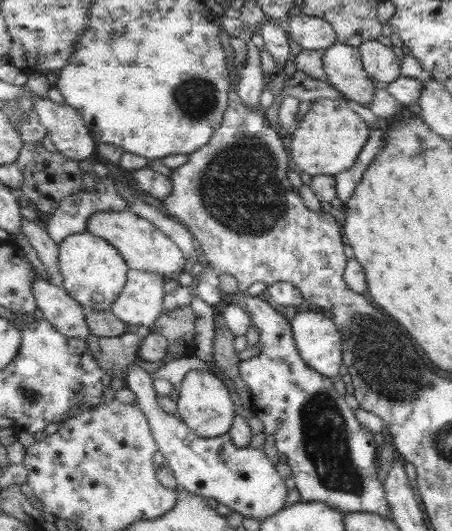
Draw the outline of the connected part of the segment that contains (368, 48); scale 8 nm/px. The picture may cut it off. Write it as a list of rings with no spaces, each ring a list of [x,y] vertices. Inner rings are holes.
[[[364,40],[358,46],[362,59],[362,70],[370,79],[378,82],[393,83],[400,76],[400,62],[393,52],[376,40]]]

